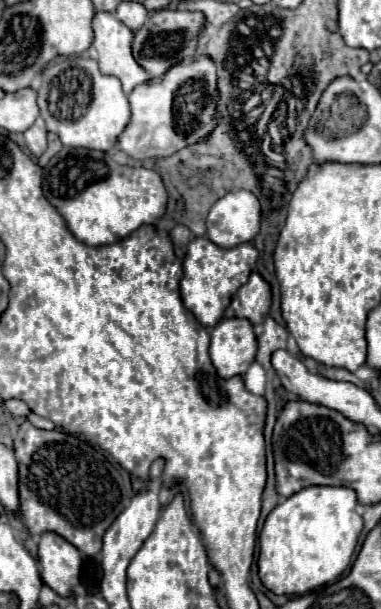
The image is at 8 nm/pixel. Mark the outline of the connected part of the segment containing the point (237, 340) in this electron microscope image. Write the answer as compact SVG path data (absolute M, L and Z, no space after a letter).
M226 318L212 330L210 358L220 378L246 374L256 358L256 336L250 322Z

